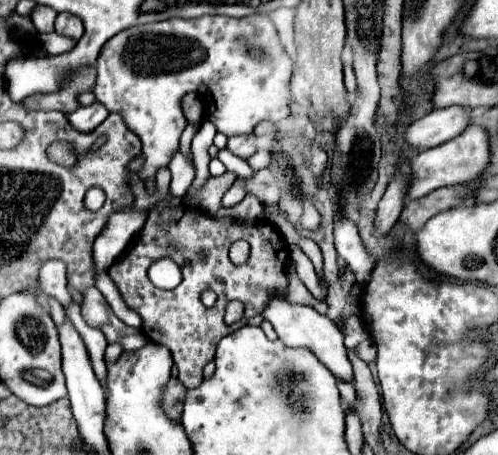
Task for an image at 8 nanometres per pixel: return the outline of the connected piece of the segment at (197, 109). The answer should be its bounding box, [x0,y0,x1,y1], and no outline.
[183,93,205,123]

